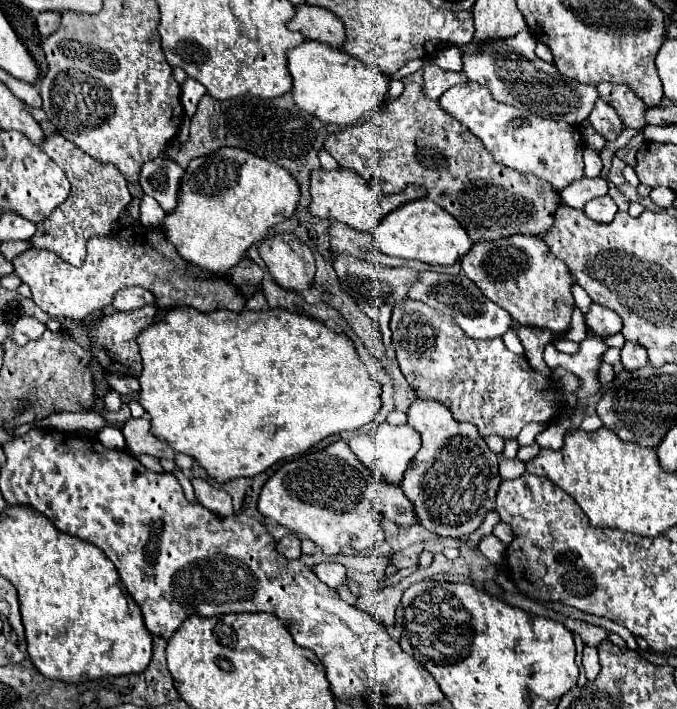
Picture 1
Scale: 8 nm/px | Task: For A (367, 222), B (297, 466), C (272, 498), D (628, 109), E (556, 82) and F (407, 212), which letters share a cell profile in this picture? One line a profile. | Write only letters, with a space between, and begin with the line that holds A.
A
B C
D
E
F

